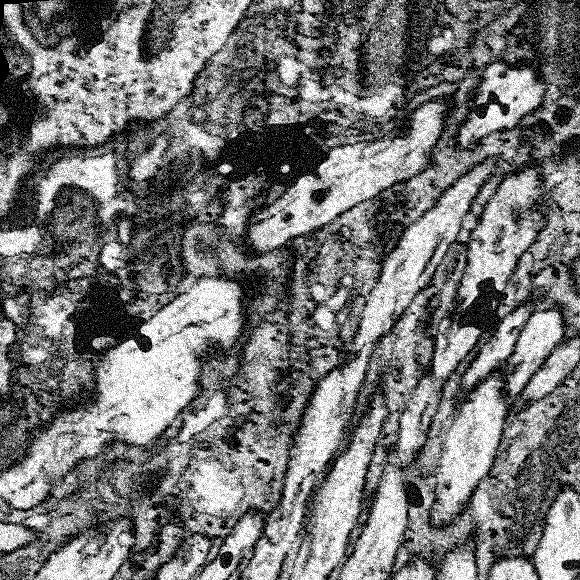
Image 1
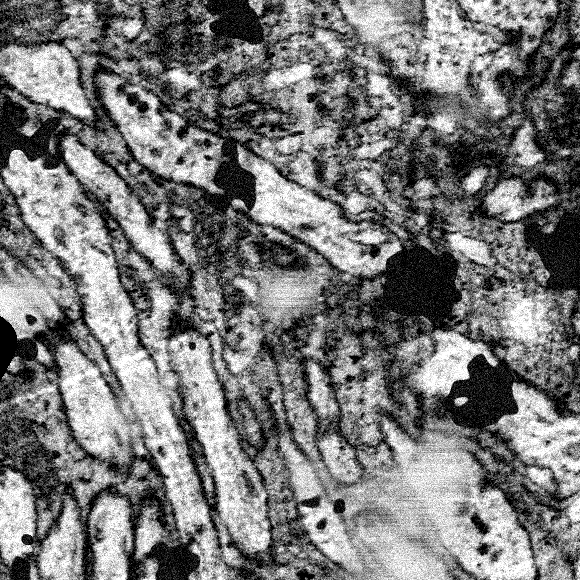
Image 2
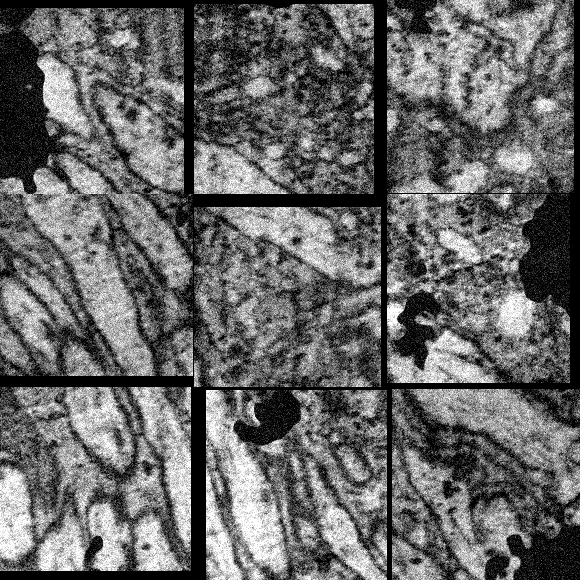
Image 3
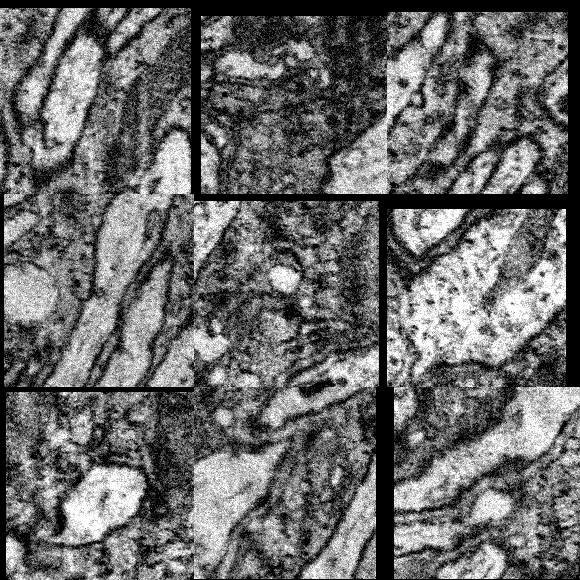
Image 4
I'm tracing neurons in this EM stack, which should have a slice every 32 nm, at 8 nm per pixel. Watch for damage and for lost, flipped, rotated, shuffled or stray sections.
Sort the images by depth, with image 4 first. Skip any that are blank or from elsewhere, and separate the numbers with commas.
4, 1, 3, 2

